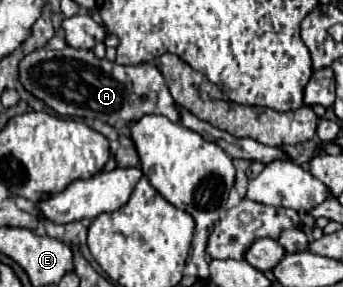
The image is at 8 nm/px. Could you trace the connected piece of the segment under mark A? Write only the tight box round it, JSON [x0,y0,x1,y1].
[18,46,180,128]

